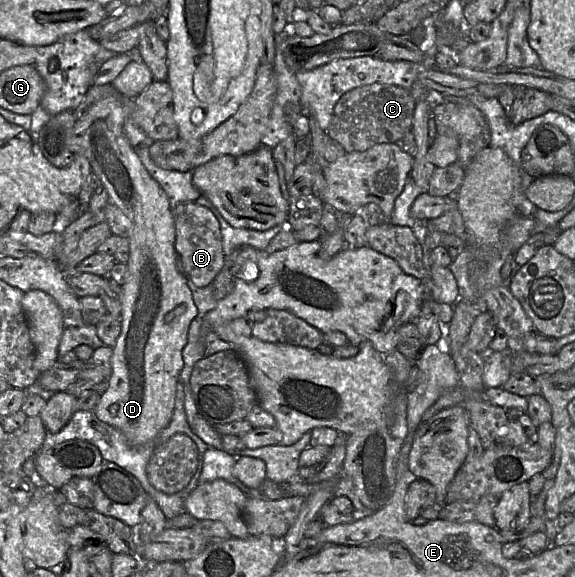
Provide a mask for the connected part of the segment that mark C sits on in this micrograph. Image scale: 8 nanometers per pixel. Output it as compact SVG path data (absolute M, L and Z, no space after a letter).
M382 83L360 86L344 94L336 103L326 134L338 142L347 153L363 152L377 144L397 143L412 131L415 105L416 101L410 91L403 87Z

